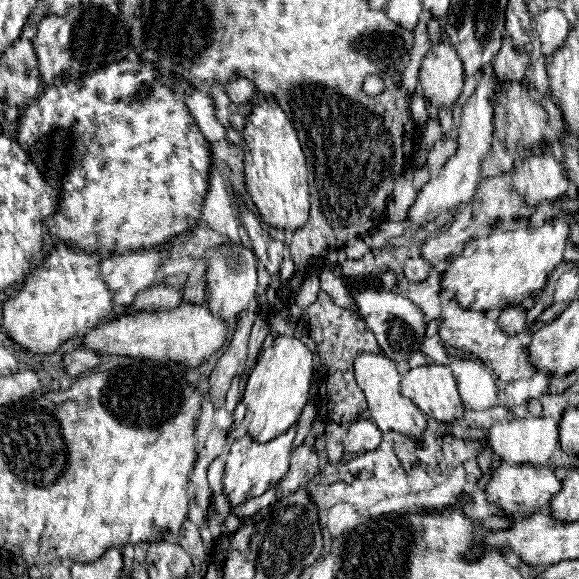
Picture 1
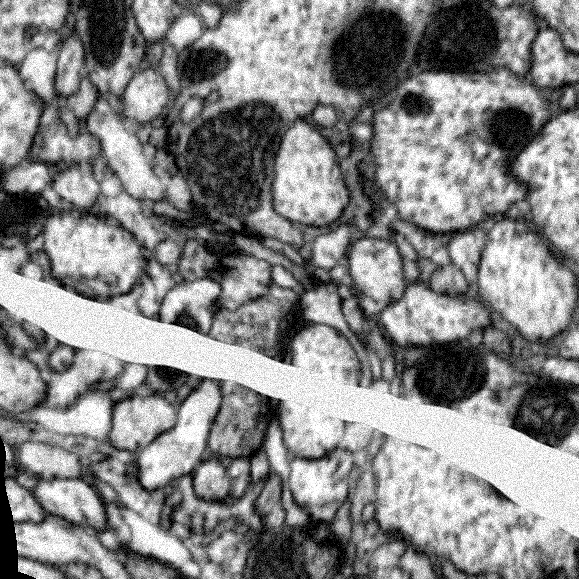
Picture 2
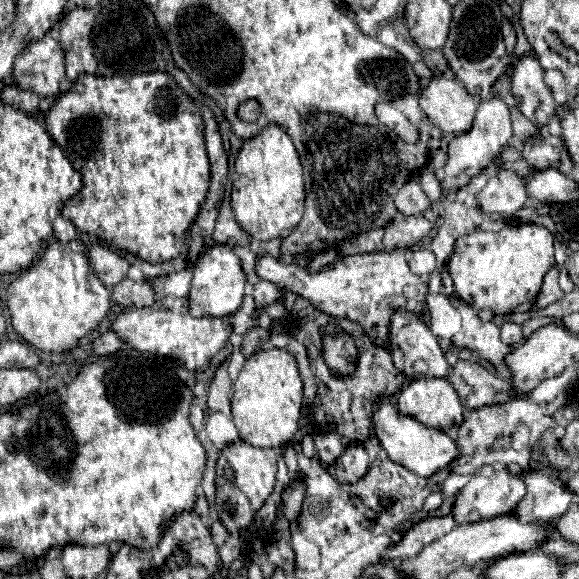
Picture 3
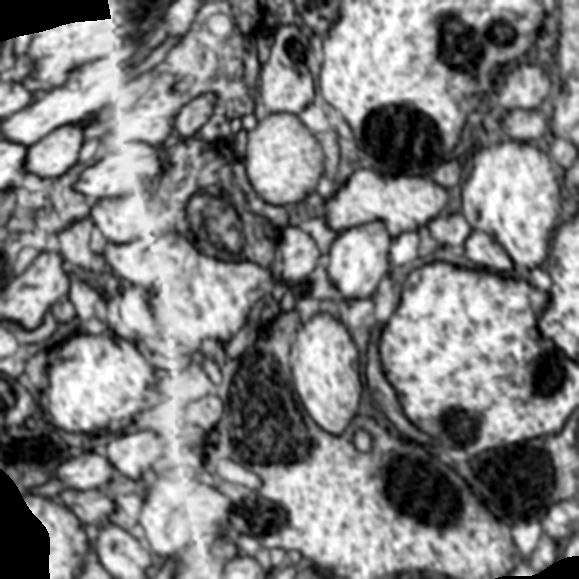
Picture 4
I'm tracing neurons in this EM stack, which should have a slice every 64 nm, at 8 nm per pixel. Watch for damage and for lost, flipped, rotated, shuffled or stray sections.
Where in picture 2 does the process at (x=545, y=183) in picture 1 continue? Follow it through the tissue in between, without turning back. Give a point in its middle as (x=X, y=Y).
(x=80, y=188)

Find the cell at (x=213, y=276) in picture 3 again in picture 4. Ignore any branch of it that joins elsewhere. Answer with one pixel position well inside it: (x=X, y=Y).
(x=358, y=262)

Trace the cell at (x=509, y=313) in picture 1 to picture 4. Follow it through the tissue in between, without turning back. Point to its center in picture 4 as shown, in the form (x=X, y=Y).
(x=64, y=311)

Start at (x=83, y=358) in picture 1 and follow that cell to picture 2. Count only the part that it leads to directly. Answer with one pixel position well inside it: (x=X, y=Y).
(x=492, y=338)

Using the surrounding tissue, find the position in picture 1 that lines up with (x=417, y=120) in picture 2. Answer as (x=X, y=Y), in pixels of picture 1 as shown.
(x=145, y=112)

